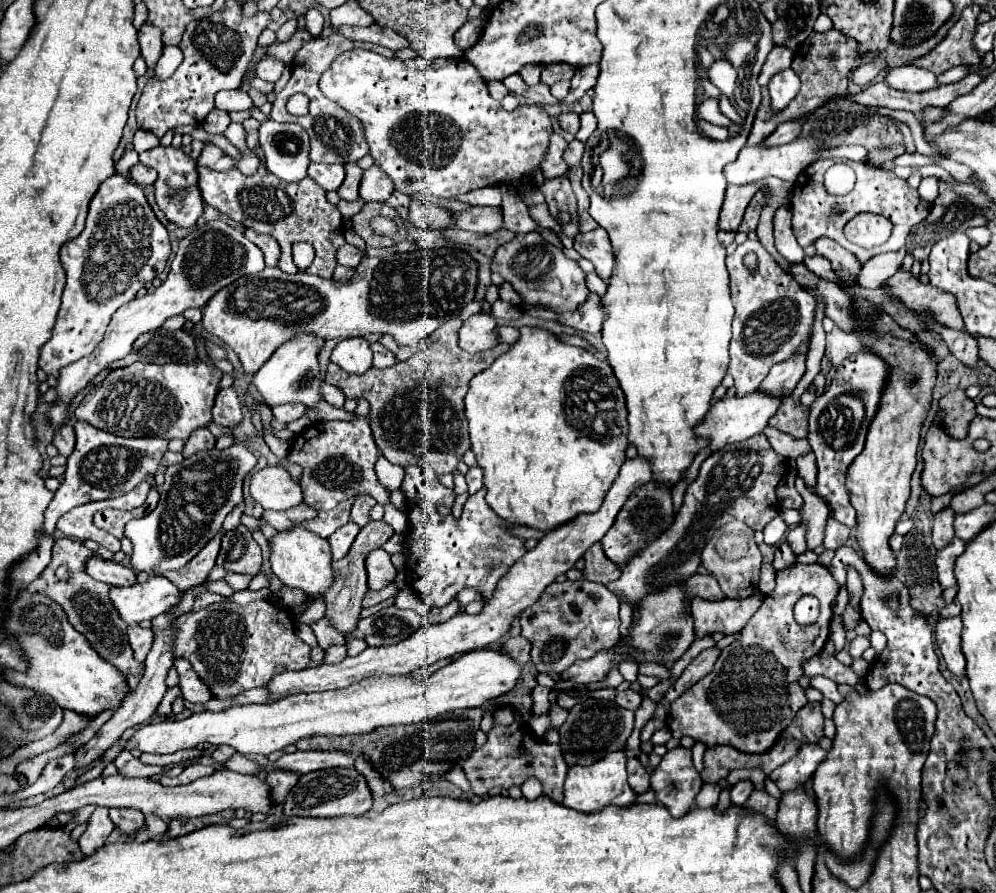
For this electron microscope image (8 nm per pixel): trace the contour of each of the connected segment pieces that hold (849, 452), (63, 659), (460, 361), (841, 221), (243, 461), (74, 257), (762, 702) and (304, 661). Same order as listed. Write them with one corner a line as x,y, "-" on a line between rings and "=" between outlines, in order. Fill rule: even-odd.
860,350
842,362
836,368
836,374
830,380
830,386
822,396
816,398
810,410
810,430
808,442
816,454
818,462
818,484
816,492
830,500
830,508
834,510
834,518
848,528
856,526
856,510
850,504
850,494
846,490
846,470
852,460
862,452
864,440
870,428
870,420
874,420
882,392
886,388
886,380
890,380
890,366
874,352
-
850,398
858,398
864,404
864,414
854,414
850,408
=
20,590
8,606
4,626
8,634
18,638
30,660
26,672
6,670
6,682
22,688
42,690
44,694
50,694
60,708
92,718
104,710
118,710
122,700
130,694
130,688
120,670
102,660
84,640
84,636
70,626
62,608
44,594
28,594
26,590
=
452,318
434,334
426,336
422,340
420,350
408,358
406,362
398,362
396,366
378,370
370,368
364,374
346,374
340,366
328,364
326,370
326,380
332,386
338,386
347,398
366,398
370,402
370,426
372,426
372,436
386,460
398,466
430,466
434,472
454,472
456,466
460,464
464,452
470,448
470,438
468,438
468,420
464,414
464,396
466,388
472,376
476,376
480,370
486,370
498,356
510,350
508,344
498,344
494,350
482,352
482,354
468,354
458,346
458,328
462,326
460,318
-
386,438
392,448
392,452
386,452
=
846,158
818,160
814,166
808,166
798,176
798,180
794,184
790,206
792,206
792,212
794,212
792,230
794,230
794,236
796,236
796,240
802,248
806,248
808,244
814,244
818,238
826,236
826,238
838,242
840,246
844,246
848,252
852,252
858,258
860,264
870,260
874,256
874,250
858,250
856,244
846,240
844,226
850,218
854,218
856,214
862,214
862,212
872,212
872,214
880,214
880,216
888,218
894,224
894,232
892,232
892,238
878,250
890,252
890,250
896,250
896,238
900,238
900,228
912,228
914,224
920,224
932,210
932,204
924,202
920,198
918,190
910,188
908,182
898,178
894,172
886,172
886,170
876,168
872,164
858,164
858,162
846,160
-
836,162
844,162
856,172
856,186
846,196
832,196
824,188
824,172
826,172
828,166
832,166
=
234,442
228,450
206,450
186,458
182,464
166,470
158,506
140,520
124,526
124,536
132,542
130,564
134,570
160,576
166,570
178,570
188,564
206,542
222,528
226,514
242,502
242,480
254,468
256,458
250,442
=
118,174
104,180
90,202
84,232
60,250
68,280
62,292
54,336
40,354
40,368
48,376
58,378
64,366
88,356
102,340
114,312
134,300
136,292
166,268
168,256
168,232
156,220
142,188
=
818,562
794,566
804,566
804,576
800,578
800,568
776,572
776,588
766,594
758,612
728,646
728,658
724,650
714,672
670,704
668,728
674,738
690,736
706,746
724,744
746,754
764,754
776,744
786,726
792,724
798,710
808,704
798,678
804,674
804,662
820,654
830,636
832,602
838,594
838,584
830,568
-
802,596
814,596
820,602
820,616
814,624
802,626
794,620
792,610
-
782,642
786,642
786,646
782,646
-
712,682
714,702
710,700
=
254,600
246,606
220,602
198,612
188,612
176,620
174,658
186,658
216,698
228,698
238,696
252,686
264,686
270,678
274,678
274,674
284,670
304,670
310,664
310,646
296,638
290,610
274,606
268,600

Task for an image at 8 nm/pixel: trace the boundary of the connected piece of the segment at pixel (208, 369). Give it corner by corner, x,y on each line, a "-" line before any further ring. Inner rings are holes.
200,358
188,364
164,364
156,368
146,368
144,362
136,362
112,370
100,386
94,386
92,394
76,408
76,418
116,436
180,438
186,442
194,430
210,424
220,380
222,372
212,362

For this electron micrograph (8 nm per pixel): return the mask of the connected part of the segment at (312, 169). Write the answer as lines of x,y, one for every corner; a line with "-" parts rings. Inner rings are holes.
310,164
308,176
318,182
324,190
338,190
344,182
344,166
342,164

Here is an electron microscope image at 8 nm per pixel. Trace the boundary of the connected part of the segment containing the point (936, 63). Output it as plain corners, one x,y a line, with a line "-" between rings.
978,6
964,8
960,20
952,26
946,40
942,40
928,56
914,62
914,66
926,68
934,74
942,74
960,64
978,64
978,54
970,50
970,38
976,30
978,14
980,14

